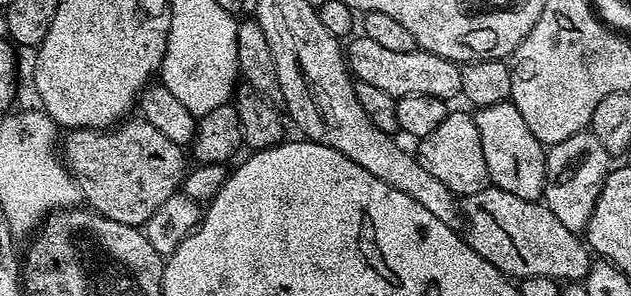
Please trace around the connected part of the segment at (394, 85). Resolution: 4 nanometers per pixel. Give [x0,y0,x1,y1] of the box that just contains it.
[347,33,461,101]

